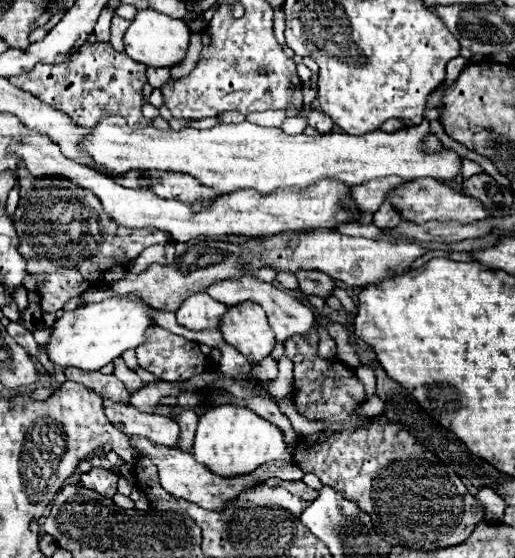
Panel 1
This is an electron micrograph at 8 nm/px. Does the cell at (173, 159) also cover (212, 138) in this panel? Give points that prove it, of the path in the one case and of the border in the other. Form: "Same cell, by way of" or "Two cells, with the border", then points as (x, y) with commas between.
Same cell, by way of (173, 154)

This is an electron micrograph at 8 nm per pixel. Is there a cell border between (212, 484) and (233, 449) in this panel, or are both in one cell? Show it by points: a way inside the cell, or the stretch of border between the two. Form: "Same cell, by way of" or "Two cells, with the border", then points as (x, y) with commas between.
Two cells, with the border (191, 453), (200, 465), (207, 467), (214, 475), (225, 478), (248, 475), (248, 473), (253, 473), (262, 465), (272, 461), (288, 460), (293, 462)

